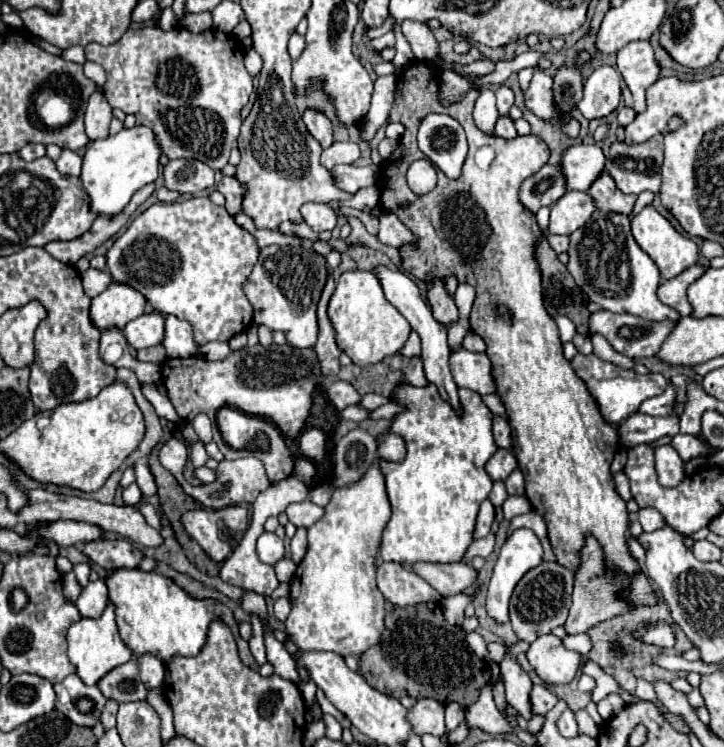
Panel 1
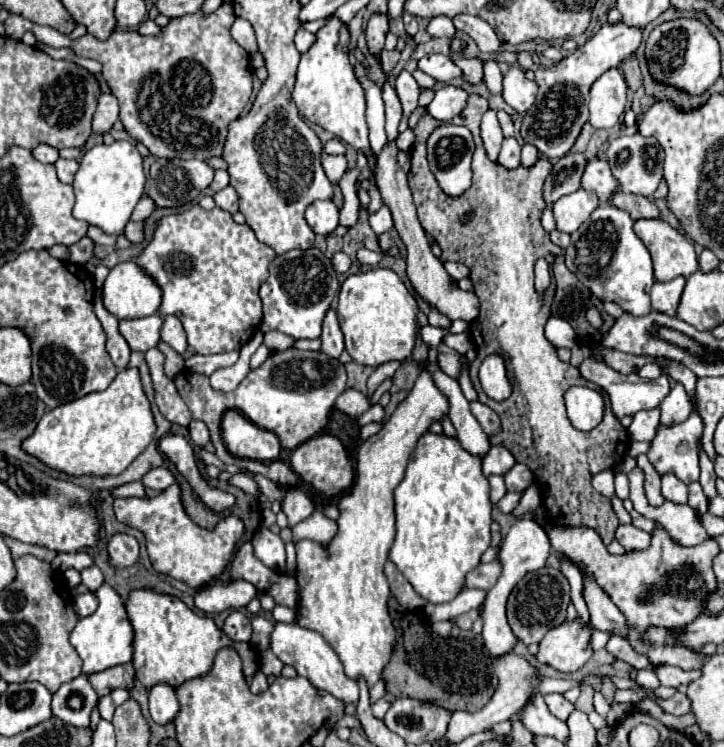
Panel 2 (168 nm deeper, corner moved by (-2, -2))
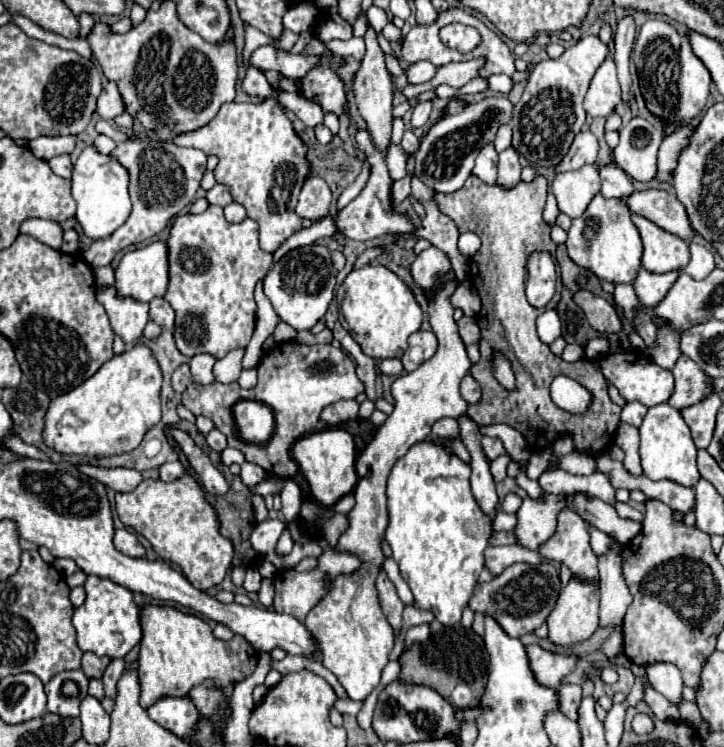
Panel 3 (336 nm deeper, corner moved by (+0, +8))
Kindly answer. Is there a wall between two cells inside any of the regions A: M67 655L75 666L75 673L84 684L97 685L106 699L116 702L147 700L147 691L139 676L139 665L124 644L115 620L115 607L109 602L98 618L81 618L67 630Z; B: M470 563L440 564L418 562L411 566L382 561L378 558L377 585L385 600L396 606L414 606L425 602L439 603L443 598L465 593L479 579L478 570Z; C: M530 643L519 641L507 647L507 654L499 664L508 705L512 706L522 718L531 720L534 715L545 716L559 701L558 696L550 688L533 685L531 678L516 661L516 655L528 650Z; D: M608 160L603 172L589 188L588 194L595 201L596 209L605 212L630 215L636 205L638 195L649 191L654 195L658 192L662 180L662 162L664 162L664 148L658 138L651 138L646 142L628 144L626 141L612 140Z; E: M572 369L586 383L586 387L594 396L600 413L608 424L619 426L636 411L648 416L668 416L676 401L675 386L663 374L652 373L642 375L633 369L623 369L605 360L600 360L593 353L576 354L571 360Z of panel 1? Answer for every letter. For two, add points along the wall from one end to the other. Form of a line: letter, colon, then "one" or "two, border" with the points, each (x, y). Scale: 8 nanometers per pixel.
A: two, border (133, 658), (119, 666), (115, 666), (97, 684)
B: two, border (407, 567), (422, 577), (443, 597)
C: two, border (533, 685), (530, 688), (529, 702), (531, 711), (534, 714)
D: two, border (605, 170), (619, 190), (624, 193), (635, 193), (637, 195)
E: two, border (669, 383), (664, 391), (646, 399), (639, 406), (639, 410)

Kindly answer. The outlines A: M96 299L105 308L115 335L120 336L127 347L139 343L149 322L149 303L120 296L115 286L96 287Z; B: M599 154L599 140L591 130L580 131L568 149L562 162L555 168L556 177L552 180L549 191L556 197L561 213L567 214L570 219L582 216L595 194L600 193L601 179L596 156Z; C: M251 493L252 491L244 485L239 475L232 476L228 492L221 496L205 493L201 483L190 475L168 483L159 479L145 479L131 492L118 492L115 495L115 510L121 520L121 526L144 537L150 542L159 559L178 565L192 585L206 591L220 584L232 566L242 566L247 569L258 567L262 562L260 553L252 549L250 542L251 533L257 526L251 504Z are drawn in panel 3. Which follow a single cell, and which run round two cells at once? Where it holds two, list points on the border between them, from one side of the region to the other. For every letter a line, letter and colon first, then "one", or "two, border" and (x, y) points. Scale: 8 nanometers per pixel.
A: one
B: two, border (595, 163), (585, 163), (576, 169), (556, 173)
C: two, border (205, 493), (219, 519), (220, 531), (232, 545), (232, 565)

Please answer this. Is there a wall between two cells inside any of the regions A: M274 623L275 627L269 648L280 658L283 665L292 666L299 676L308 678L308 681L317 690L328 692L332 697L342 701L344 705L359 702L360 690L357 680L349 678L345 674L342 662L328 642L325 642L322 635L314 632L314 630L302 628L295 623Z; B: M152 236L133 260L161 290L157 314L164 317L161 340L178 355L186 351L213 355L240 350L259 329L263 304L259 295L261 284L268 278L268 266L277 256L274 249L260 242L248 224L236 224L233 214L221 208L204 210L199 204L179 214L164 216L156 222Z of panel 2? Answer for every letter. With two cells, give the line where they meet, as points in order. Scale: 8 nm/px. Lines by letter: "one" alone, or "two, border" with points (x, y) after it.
A: one
B: two, border (164, 317), (168, 314), (173, 314), (180, 320), (185, 329), (189, 349)

